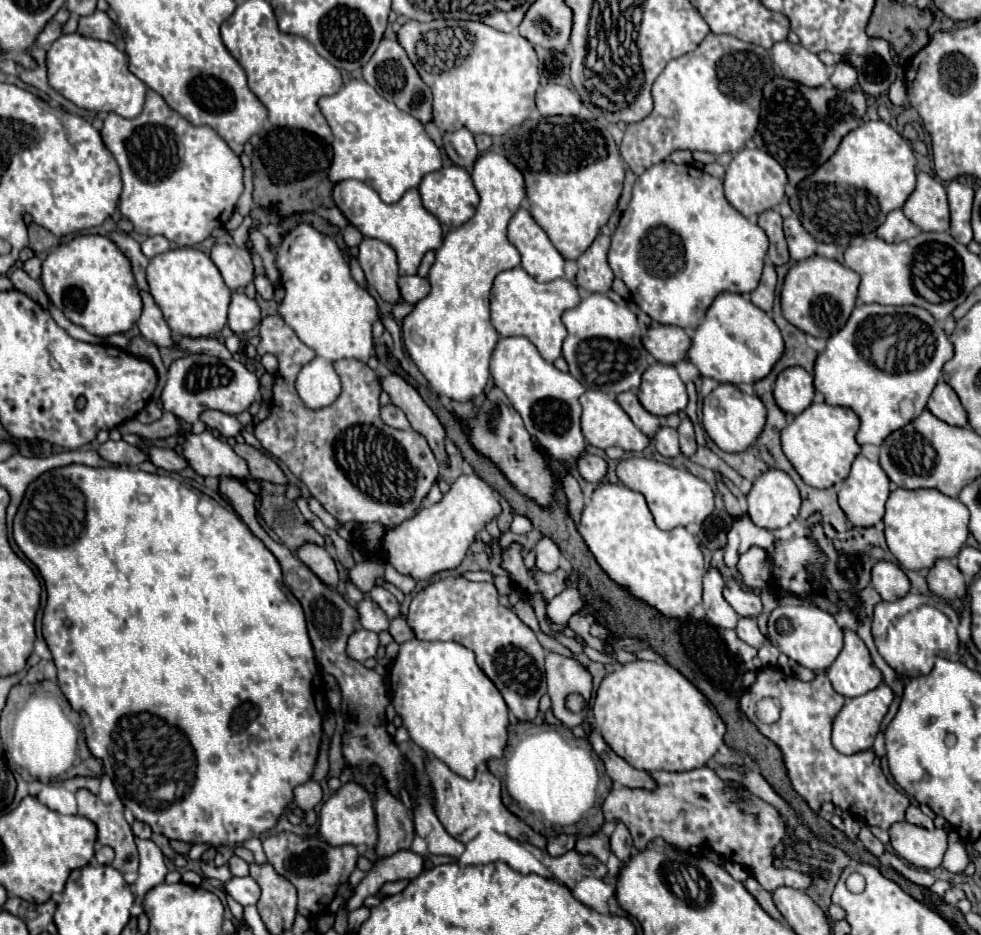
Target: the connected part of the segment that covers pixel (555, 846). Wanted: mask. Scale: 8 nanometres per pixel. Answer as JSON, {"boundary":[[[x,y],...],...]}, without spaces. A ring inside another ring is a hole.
{"boundary":[[[558,835],[552,841],[548,841],[546,851],[548,851],[548,855],[558,857],[558,855],[564,855],[566,851],[574,849],[574,843],[576,843],[576,837],[574,835]]]}

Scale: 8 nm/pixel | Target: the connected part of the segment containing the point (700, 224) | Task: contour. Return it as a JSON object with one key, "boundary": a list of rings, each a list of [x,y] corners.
{"boundary":[[[662,161],[654,167],[650,167],[648,171],[644,171],[636,183],[634,183],[634,193],[632,193],[632,201],[628,205],[628,209],[622,213],[622,219],[620,219],[620,225],[618,229],[614,231],[614,245],[610,247],[608,251],[608,265],[610,269],[614,271],[614,277],[622,279],[632,295],[632,299],[640,305],[640,309],[650,315],[650,319],[654,319],[654,323],[660,323],[660,325],[676,325],[676,327],[682,327],[684,331],[692,333],[702,321],[704,321],[704,315],[708,311],[708,307],[712,305],[712,301],[720,295],[720,293],[740,293],[740,295],[748,295],[756,289],[756,283],[760,281],[760,275],[762,275],[762,265],[764,265],[764,257],[766,257],[766,251],[768,251],[768,237],[764,235],[764,231],[750,219],[746,219],[744,215],[740,215],[724,197],[724,187],[722,187],[722,179],[716,179],[708,173],[704,173],[702,169],[698,167],[692,167],[692,165],[676,165],[672,161]]]}

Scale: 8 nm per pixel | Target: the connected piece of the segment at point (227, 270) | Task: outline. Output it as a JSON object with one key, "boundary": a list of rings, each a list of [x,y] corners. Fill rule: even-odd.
{"boundary":[[[214,245],[212,261],[220,269],[226,285],[236,291],[238,287],[246,287],[254,279],[254,265],[248,251],[232,245]]]}

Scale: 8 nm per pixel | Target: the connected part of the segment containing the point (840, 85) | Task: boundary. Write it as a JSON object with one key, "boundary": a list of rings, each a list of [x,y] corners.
{"boundary":[[[840,61],[840,63],[836,65],[836,71],[834,71],[832,77],[830,77],[830,83],[832,83],[836,89],[840,89],[840,91],[850,91],[850,89],[854,89],[854,85],[858,83],[858,79],[856,79],[856,69],[854,69],[850,63]]]}

